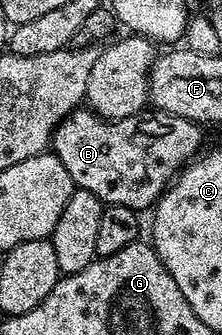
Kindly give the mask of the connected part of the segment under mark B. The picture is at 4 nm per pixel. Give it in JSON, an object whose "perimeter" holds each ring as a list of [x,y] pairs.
{"perimeter":[[[78,107],[67,114],[53,132],[51,151],[67,167],[74,186],[83,191],[91,191],[101,200],[102,206],[118,205],[138,211],[156,206],[162,193],[169,188],[176,174],[180,173],[194,157],[202,152],[202,126],[179,115],[171,115],[162,109],[150,108],[131,115],[127,119],[108,122],[88,107]]]}

